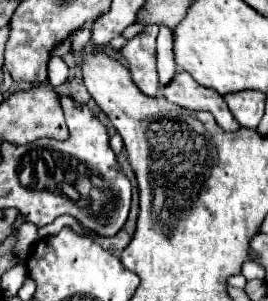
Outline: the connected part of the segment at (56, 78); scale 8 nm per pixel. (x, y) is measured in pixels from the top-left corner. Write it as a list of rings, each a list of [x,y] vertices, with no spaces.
[[[51,57],[49,61],[49,83],[53,87],[59,87],[63,85],[68,79],[68,67],[67,63],[61,59],[61,57]]]

